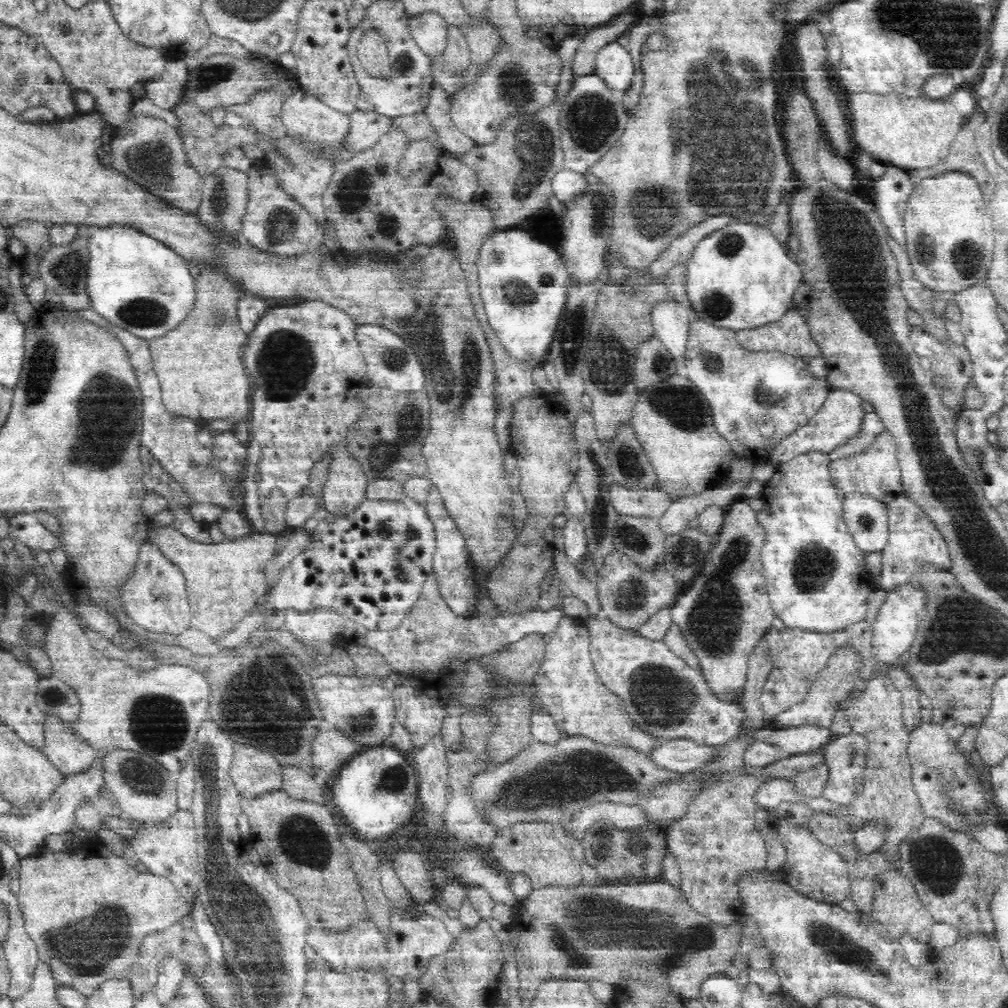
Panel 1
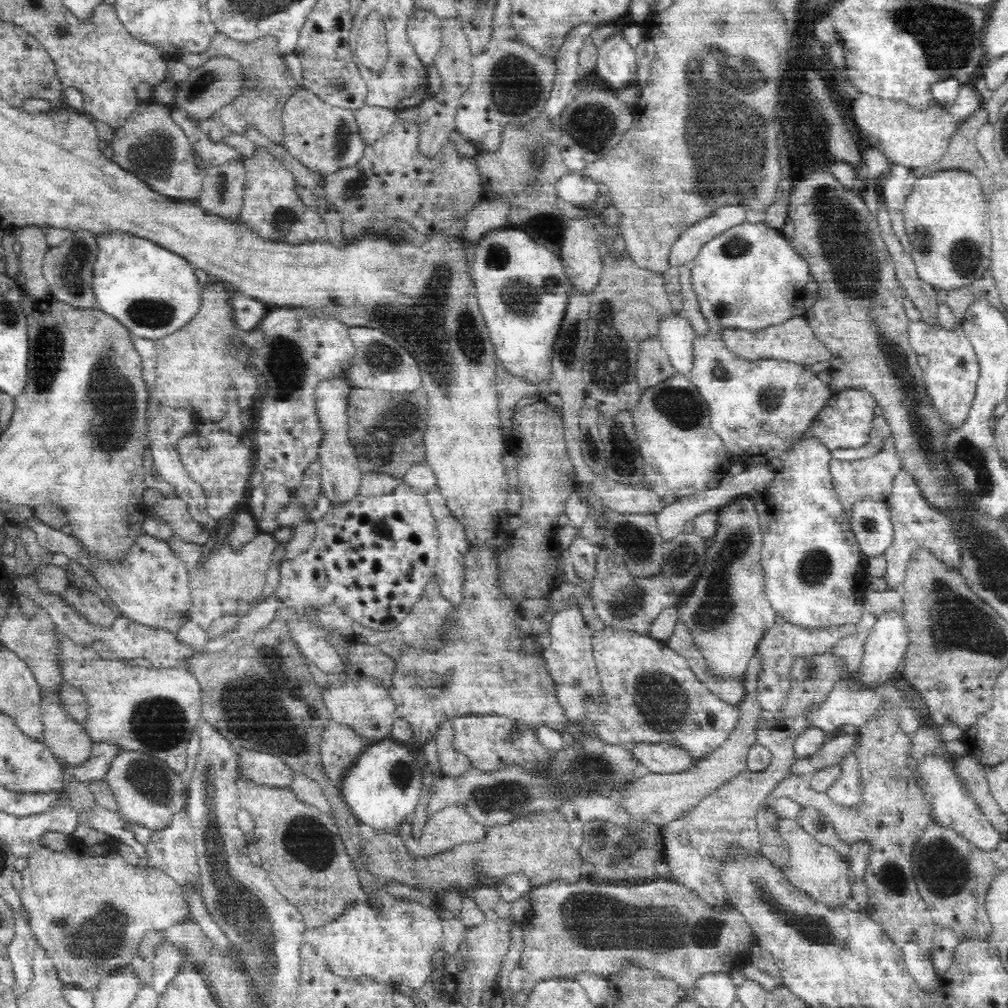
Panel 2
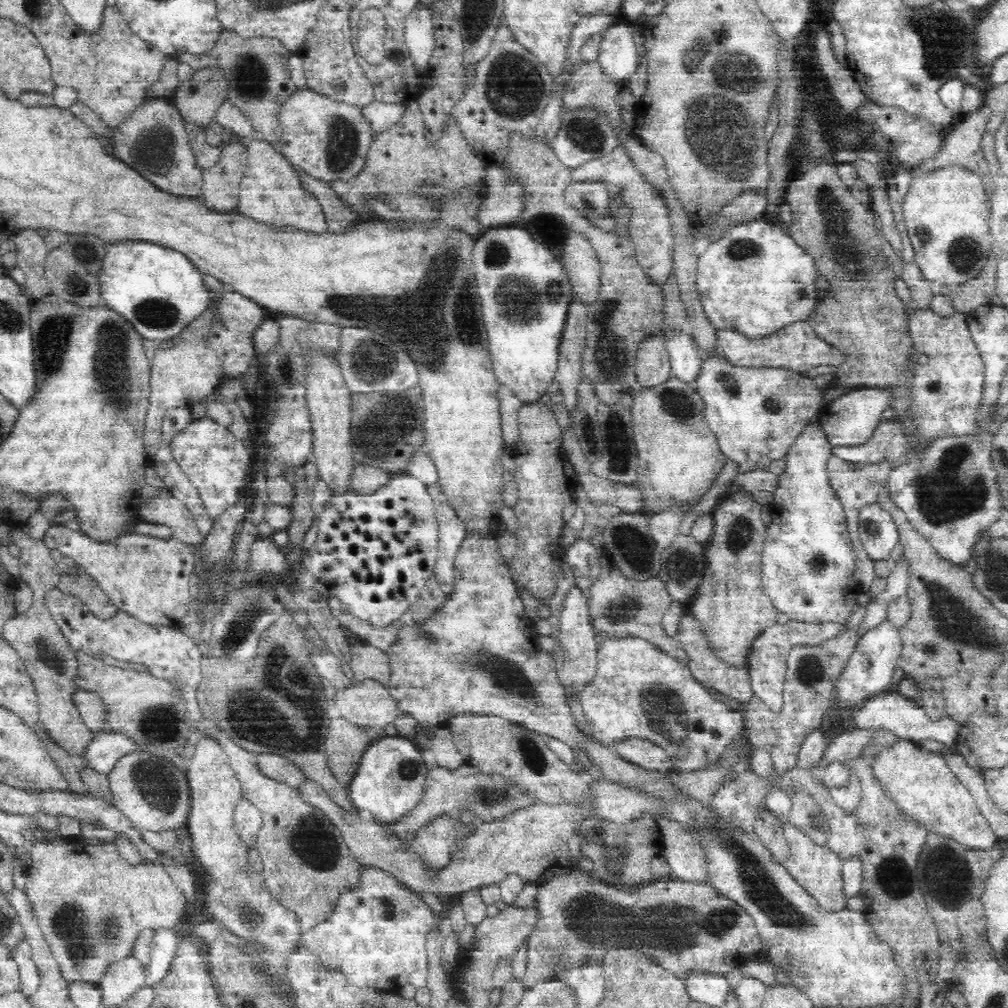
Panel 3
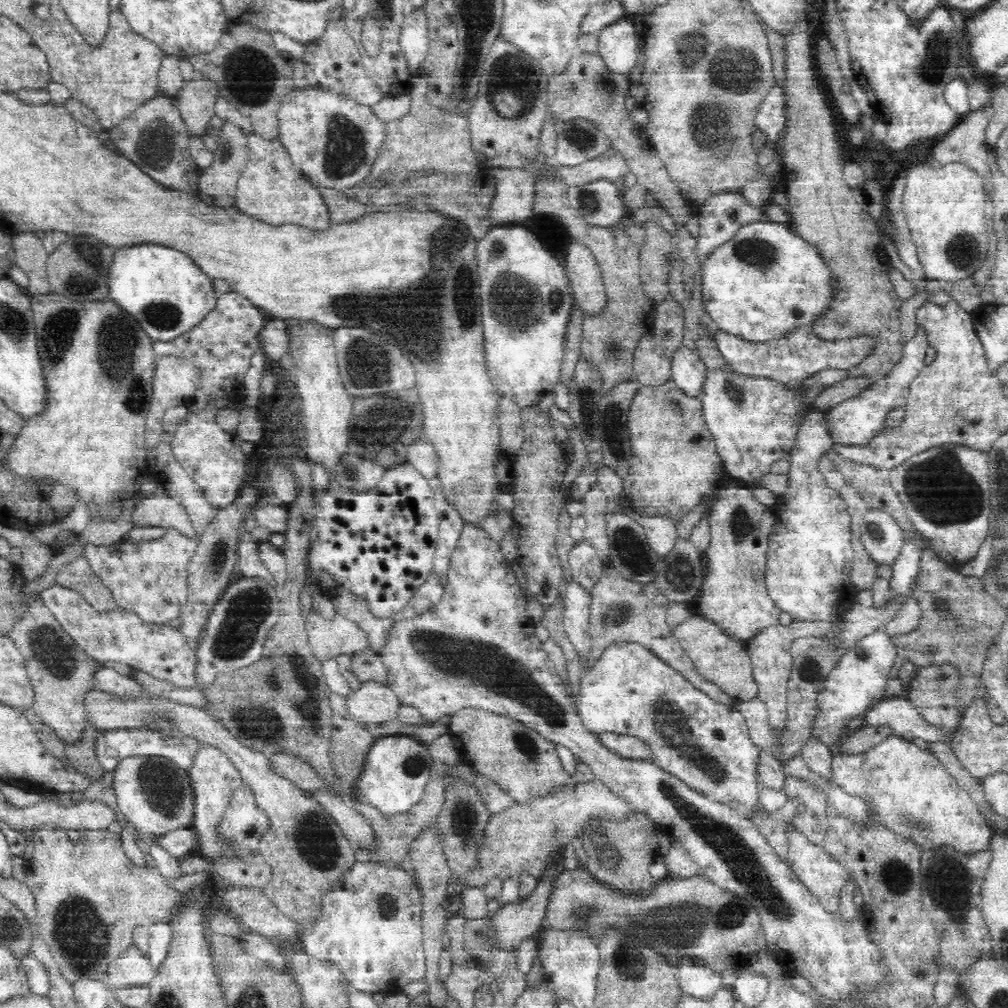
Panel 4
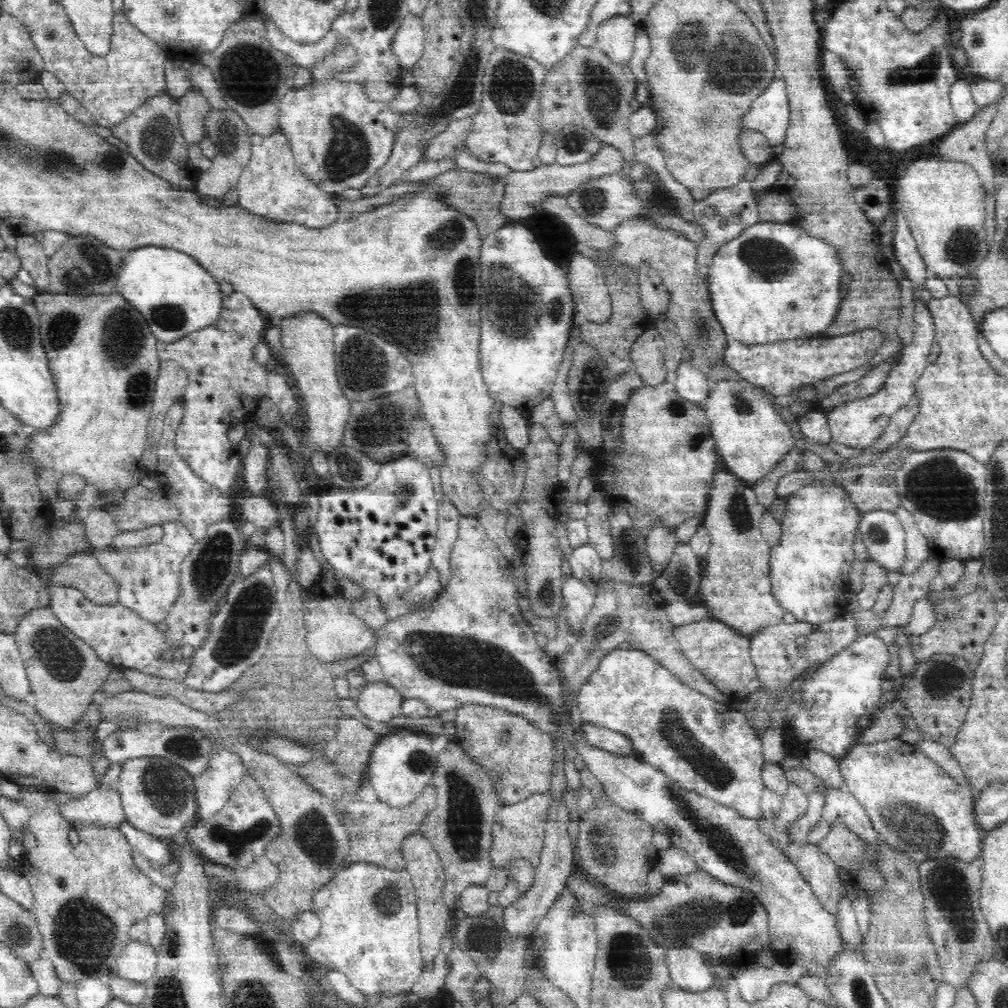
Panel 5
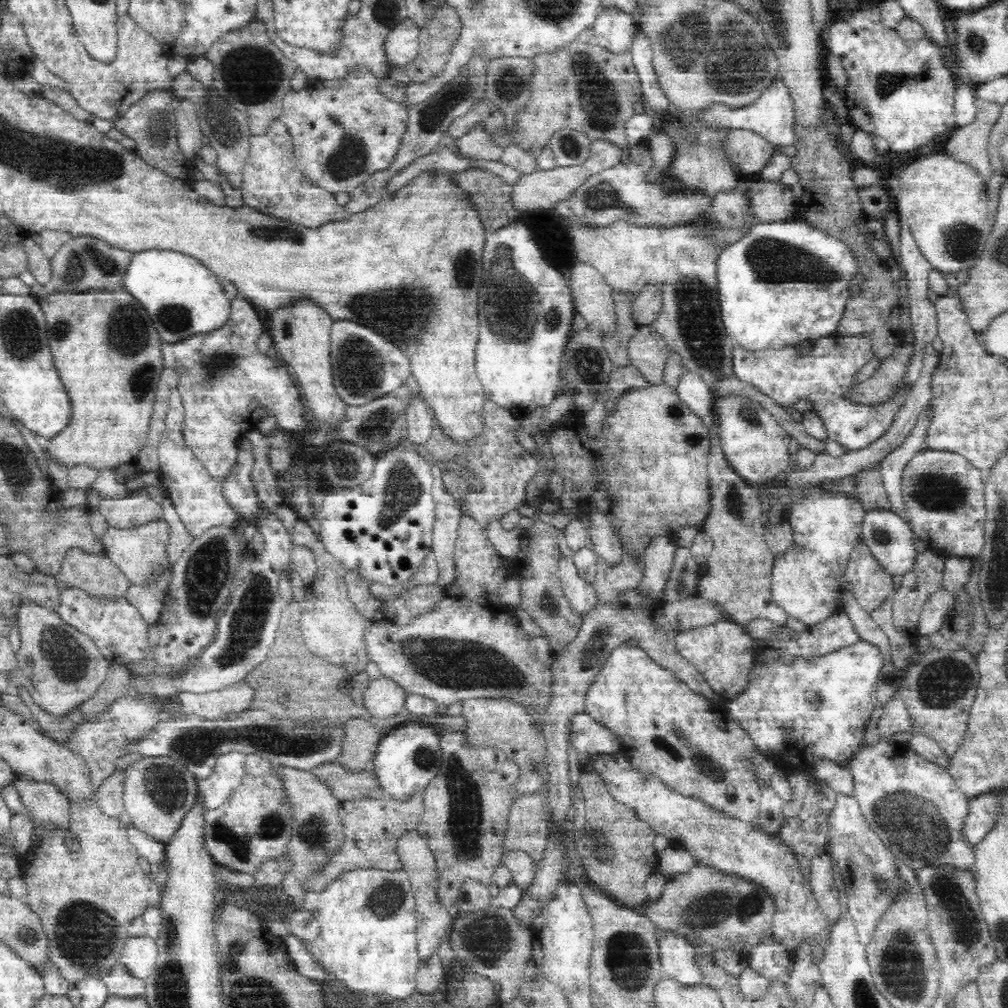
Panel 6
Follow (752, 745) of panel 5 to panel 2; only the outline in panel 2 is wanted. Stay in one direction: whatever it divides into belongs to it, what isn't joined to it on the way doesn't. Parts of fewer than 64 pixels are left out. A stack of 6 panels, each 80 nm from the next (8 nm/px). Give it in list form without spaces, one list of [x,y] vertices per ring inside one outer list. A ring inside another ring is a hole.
[[[606,623],[591,632],[592,658],[606,697],[610,699],[607,716],[599,714],[601,738],[609,743],[629,744],[632,738],[641,742],[679,742],[695,752],[711,752],[728,740],[739,720],[736,704],[720,700],[688,666],[687,660],[672,650],[665,641],[658,641],[630,630],[618,630]]]

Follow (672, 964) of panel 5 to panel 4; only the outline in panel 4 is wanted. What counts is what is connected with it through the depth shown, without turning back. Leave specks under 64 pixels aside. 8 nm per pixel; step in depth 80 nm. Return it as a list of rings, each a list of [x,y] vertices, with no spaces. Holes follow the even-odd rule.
[[[688,963],[676,971],[685,994],[700,1000],[711,1001],[720,989],[728,988],[724,985],[720,973],[708,967]]]

